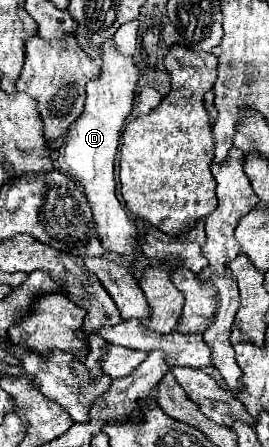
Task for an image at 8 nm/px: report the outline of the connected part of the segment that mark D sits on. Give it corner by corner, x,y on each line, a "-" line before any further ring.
113,40
103,42
101,46
101,74
97,80
87,84
87,98
85,98
85,110
69,126
65,134
65,144
59,148
59,168
69,174
73,180
77,180
83,186
85,200
89,202
93,210
93,222
97,226
97,238
101,238
101,244
107,246
107,250
121,258
123,266
129,266
135,262
135,246
137,246
137,226
127,216
125,208
115,196
115,154
119,146
119,136
125,126
127,116
133,110
133,98
135,88
139,82
141,70
135,66
131,56
119,54

